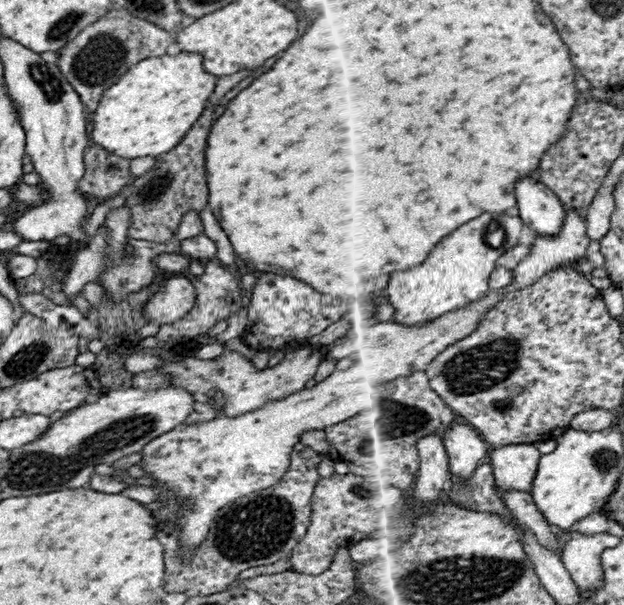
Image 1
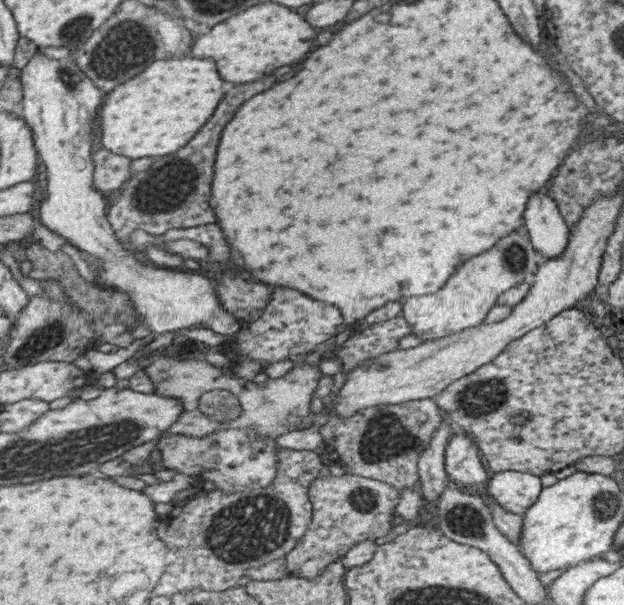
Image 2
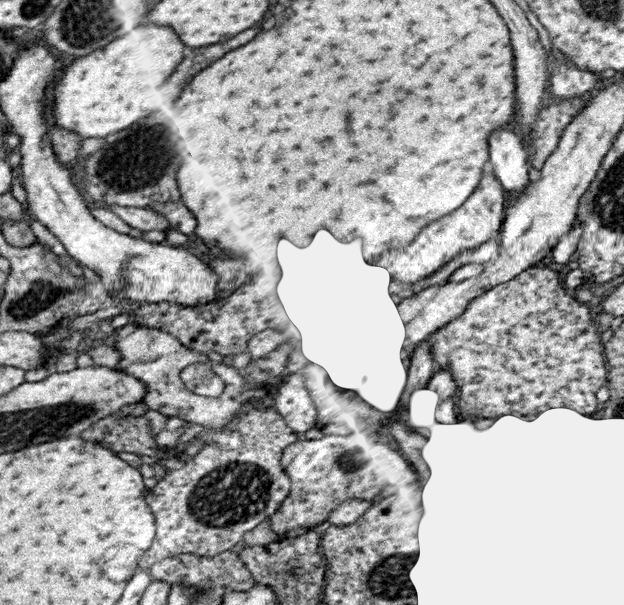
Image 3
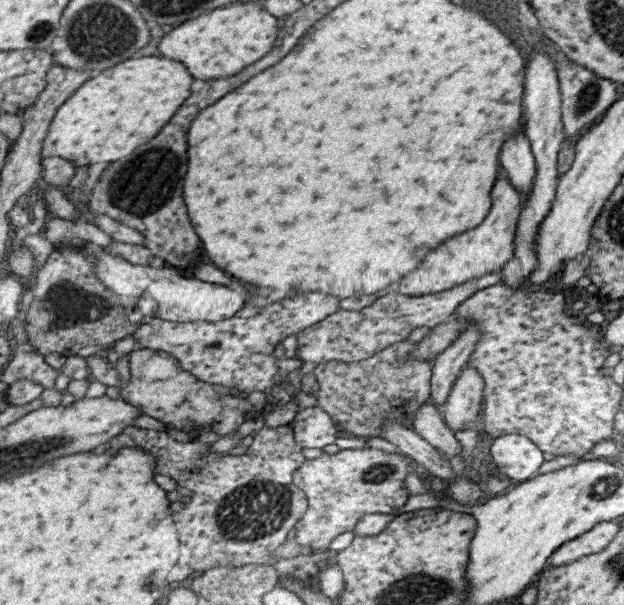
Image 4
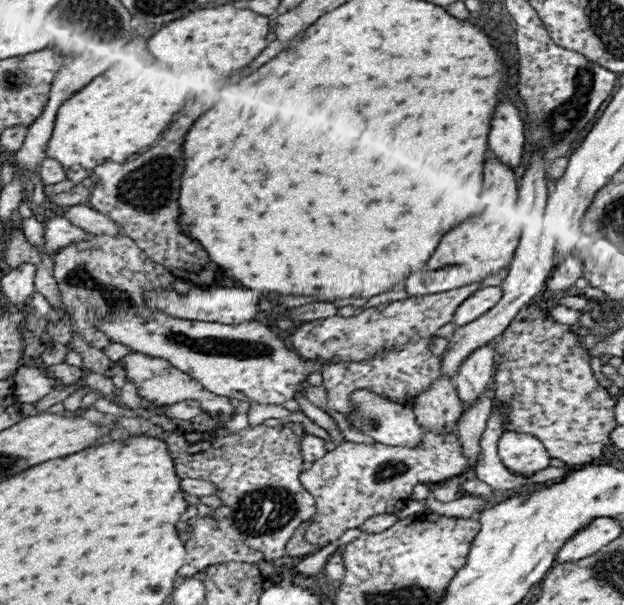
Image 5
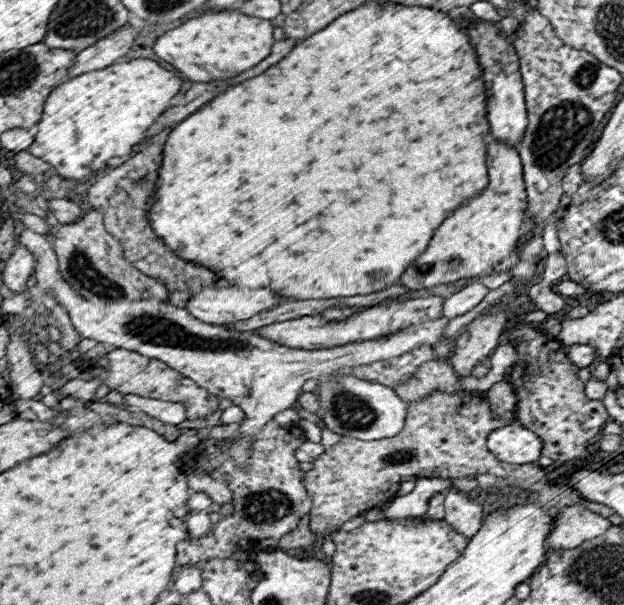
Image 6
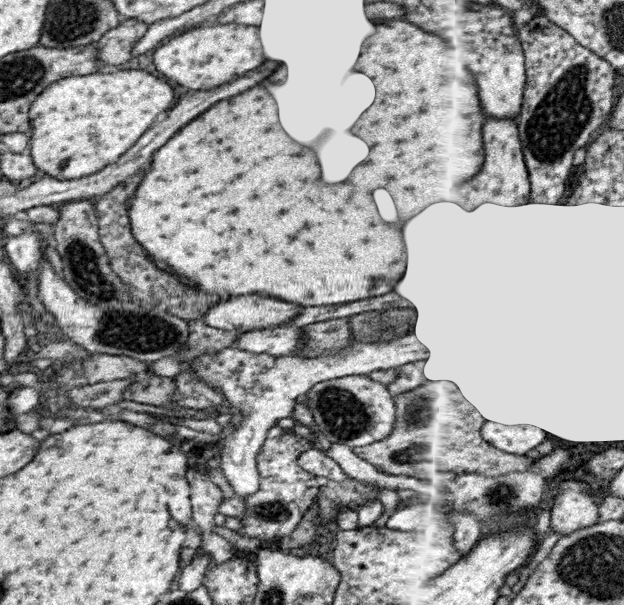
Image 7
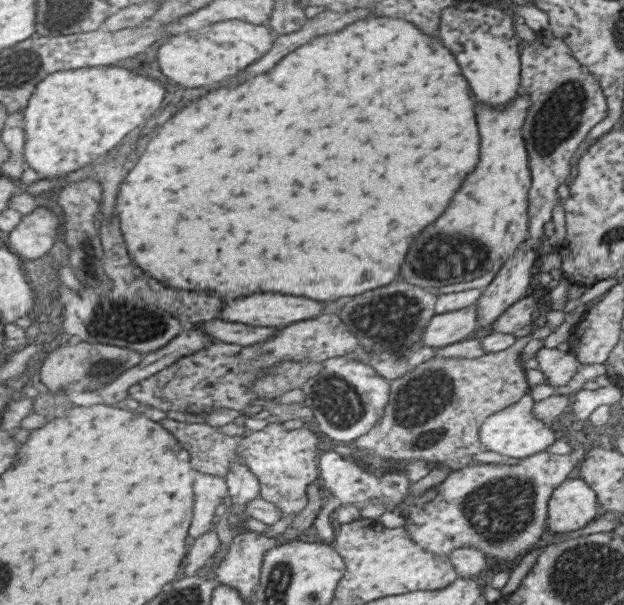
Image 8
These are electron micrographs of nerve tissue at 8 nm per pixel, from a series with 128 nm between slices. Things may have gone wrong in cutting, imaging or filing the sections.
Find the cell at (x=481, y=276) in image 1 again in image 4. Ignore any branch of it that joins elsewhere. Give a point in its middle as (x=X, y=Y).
(x=485, y=249)

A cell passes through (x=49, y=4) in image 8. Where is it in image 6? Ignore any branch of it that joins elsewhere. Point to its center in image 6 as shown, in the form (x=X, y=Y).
(x=90, y=10)

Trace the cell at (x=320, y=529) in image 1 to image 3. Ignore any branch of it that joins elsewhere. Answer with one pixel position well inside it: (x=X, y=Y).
(x=324, y=473)

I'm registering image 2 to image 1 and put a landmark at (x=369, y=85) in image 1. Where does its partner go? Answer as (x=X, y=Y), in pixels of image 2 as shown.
(x=390, y=110)

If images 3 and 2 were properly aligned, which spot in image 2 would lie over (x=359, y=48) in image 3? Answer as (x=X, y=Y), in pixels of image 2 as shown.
(x=393, y=91)

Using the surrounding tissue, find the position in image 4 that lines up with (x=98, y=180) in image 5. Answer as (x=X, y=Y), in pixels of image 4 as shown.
(x=92, y=178)

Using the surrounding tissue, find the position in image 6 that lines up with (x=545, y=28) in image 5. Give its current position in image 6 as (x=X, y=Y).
(x=551, y=30)

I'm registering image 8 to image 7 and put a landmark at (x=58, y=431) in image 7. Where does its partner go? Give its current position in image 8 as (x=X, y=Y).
(x=59, y=424)

